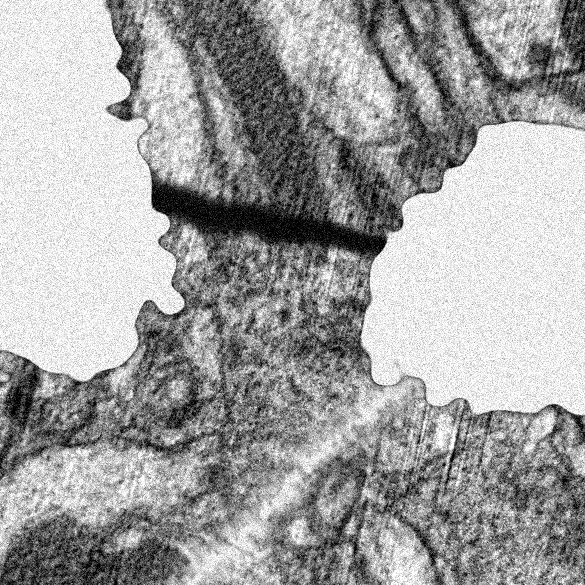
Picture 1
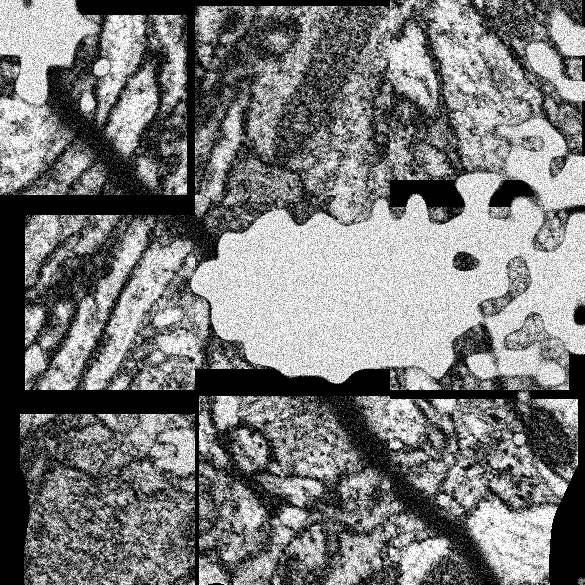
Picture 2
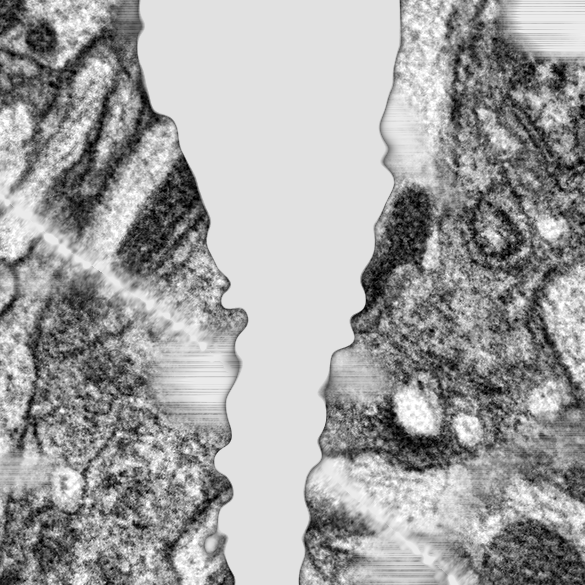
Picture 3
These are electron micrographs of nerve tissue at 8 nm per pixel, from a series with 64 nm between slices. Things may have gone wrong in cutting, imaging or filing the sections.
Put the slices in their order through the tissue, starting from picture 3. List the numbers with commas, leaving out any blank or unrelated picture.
3, 1, 2

